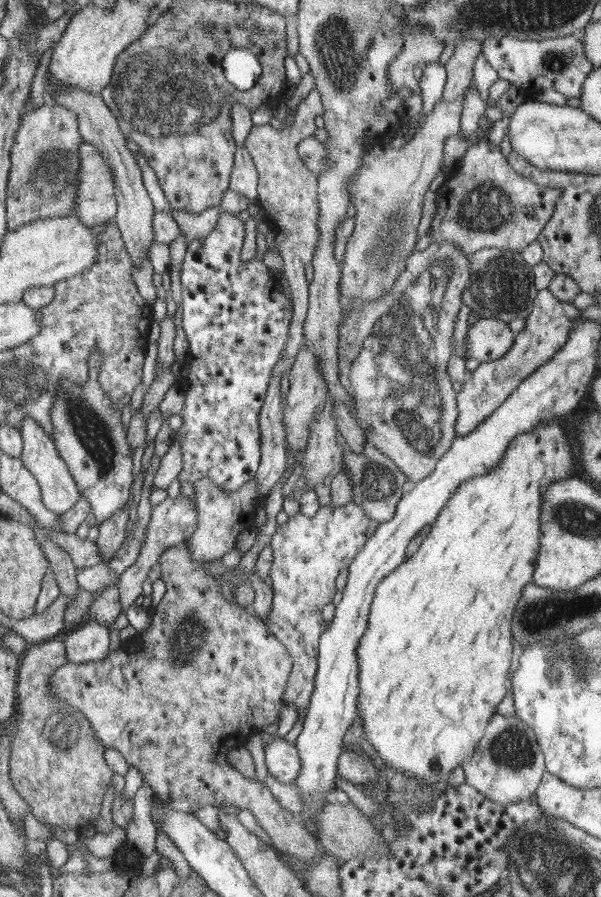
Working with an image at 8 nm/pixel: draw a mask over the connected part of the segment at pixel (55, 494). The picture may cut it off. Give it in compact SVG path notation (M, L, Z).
M28 416L28 418L24 418L20 431L23 438L23 451L20 456L22 464L38 482L41 490L41 502L44 503L44 506L54 514L62 515L81 500L78 488L72 480L72 474L60 456L54 439L48 436L40 422Z

